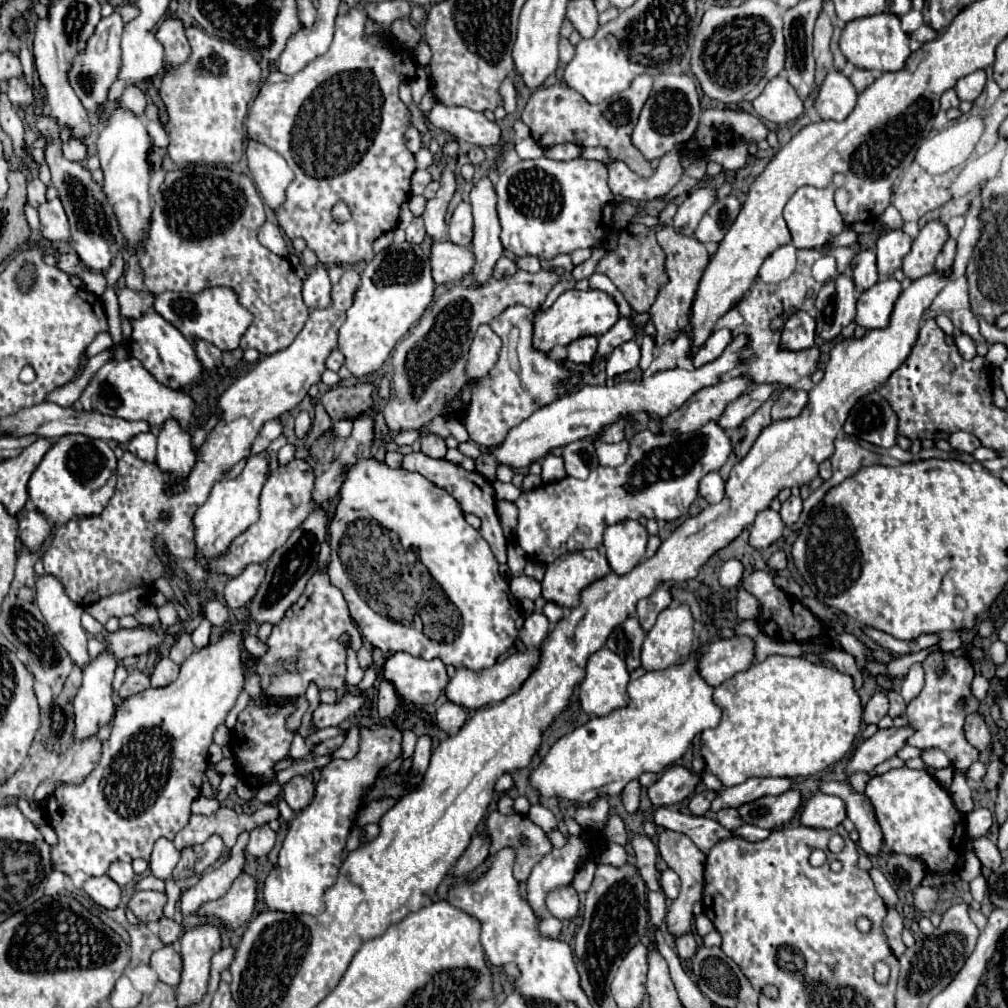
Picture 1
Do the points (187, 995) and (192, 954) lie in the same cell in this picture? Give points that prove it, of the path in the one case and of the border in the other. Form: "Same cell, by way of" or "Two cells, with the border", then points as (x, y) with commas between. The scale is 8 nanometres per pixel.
Same cell, by way of (186, 987)

